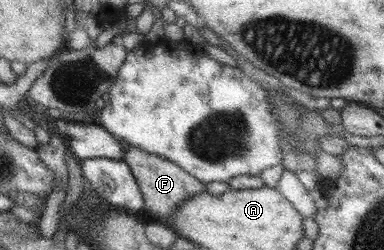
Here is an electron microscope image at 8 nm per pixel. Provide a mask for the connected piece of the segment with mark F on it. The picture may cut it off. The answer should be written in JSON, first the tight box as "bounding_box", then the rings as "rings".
{"bounding_box":[123,144,208,220],"rings":[[[124,144],[124,148],[126,155],[124,155],[123,160],[132,170],[132,175],[136,178],[136,182],[142,191],[145,208],[157,215],[158,220],[172,219],[172,214],[176,213],[176,209],[184,201],[188,201],[192,195],[208,192],[204,183],[176,166],[176,163],[162,159],[158,155],[148,154],[147,151],[141,150],[139,147]]]}

